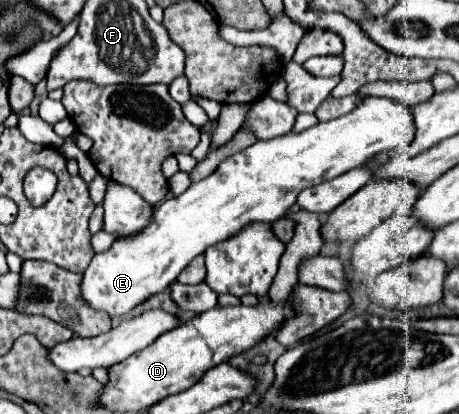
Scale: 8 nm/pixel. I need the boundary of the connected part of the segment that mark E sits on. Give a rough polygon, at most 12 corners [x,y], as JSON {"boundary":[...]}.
{"boundary":[[409,106],[251,144],[95,254],[83,298],[111,318],[173,284],[303,188],[405,148]]}

